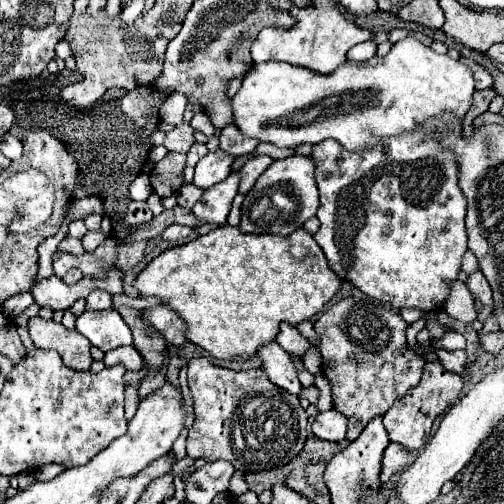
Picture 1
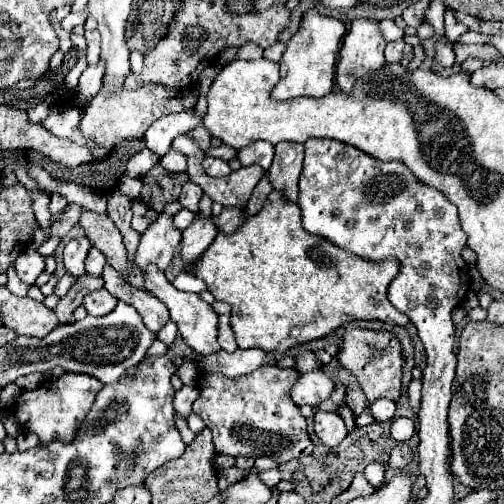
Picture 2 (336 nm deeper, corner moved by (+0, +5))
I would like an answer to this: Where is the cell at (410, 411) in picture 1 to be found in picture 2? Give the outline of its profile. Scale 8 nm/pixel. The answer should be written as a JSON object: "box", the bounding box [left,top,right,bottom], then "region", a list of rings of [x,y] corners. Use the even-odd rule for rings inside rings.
{"box":[364,461,386,487],"region":[[[376,461],[376,463],[372,463],[372,465],[368,465],[368,467],[364,469],[364,475],[366,475],[366,479],[368,479],[368,483],[370,483],[372,487],[380,487],[380,485],[384,483],[386,465]]]}

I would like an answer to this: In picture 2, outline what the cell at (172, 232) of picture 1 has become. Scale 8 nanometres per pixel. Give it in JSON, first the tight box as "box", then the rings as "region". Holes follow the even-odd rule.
{"box":[174,209,194,231],"region":[[[182,209],[180,213],[176,213],[174,215],[174,223],[176,223],[176,227],[180,229],[180,231],[184,231],[186,227],[190,227],[190,223],[194,221],[194,213],[192,211],[188,211],[188,209]]]}

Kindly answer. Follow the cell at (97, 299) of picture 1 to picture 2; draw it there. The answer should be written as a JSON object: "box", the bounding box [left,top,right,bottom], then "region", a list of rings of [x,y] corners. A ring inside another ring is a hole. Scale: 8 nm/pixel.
{"box":[84,289,118,317],"region":[[[98,289],[98,291],[92,291],[84,297],[84,309],[88,311],[88,315],[94,315],[94,317],[102,317],[102,315],[108,315],[114,307],[116,307],[118,299],[112,297],[106,289]]]}

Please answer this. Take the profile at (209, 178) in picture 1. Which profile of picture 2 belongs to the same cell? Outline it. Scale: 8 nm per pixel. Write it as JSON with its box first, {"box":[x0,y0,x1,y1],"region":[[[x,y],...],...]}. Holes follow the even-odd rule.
{"box":[204,157,232,177],"region":[[[204,157],[204,171],[210,175],[210,177],[228,177],[232,173],[228,161],[222,161],[222,159],[214,159],[214,157]]]}

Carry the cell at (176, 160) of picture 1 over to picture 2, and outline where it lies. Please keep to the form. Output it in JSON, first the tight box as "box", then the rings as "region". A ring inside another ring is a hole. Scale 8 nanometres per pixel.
{"box":[140,163,188,213],"region":[[[158,163],[142,177],[144,187],[142,187],[140,199],[156,213],[162,213],[166,203],[172,203],[178,199],[180,189],[186,181],[188,181],[186,173],[170,173]]]}

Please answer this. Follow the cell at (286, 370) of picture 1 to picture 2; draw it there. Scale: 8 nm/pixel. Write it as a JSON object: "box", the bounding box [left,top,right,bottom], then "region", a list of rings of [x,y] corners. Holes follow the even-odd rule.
{"box":[290,371,334,407],"region":[[[310,371],[310,373],[302,373],[298,383],[292,387],[290,395],[292,401],[300,407],[300,405],[310,405],[310,407],[318,407],[322,401],[326,401],[334,391],[334,381],[322,371]]]}

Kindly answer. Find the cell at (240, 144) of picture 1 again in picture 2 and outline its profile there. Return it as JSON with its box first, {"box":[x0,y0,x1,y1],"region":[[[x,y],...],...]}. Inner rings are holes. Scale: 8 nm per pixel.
{"box":[238,141,272,171],"region":[[[256,141],[244,149],[238,151],[238,159],[242,165],[260,165],[264,171],[270,169],[272,165],[272,145],[268,141]]]}

